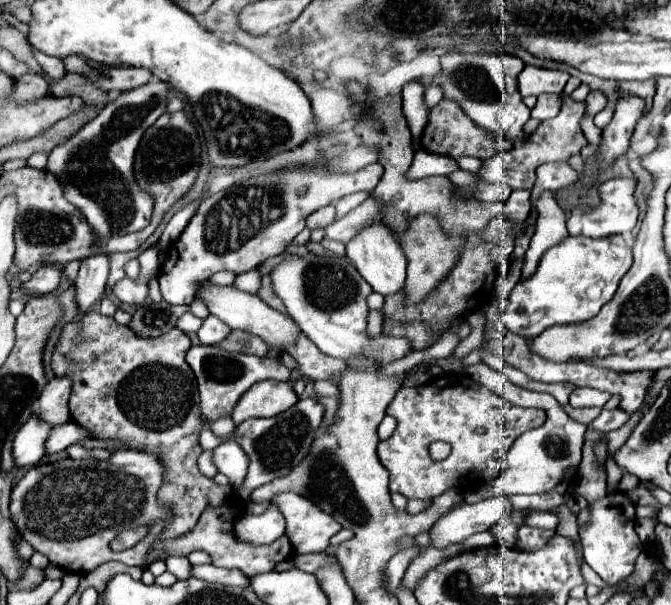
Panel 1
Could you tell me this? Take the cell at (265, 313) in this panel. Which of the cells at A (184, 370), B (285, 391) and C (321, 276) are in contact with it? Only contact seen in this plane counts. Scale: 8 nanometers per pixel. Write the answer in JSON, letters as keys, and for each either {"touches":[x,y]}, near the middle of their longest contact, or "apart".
{"A":"apart","B":"apart","C":{"touches":[294,321]}}

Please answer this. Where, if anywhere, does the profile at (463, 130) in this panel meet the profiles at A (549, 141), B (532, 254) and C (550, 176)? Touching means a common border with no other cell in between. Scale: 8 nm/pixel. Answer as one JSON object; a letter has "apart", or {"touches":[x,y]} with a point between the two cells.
{"A":{"touches":[498,153]},"B":"apart","C":"apart"}

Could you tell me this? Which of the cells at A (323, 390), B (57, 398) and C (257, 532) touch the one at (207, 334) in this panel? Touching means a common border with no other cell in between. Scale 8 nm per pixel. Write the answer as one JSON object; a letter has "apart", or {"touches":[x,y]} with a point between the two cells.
{"A":"apart","B":"apart","C":"apart"}

